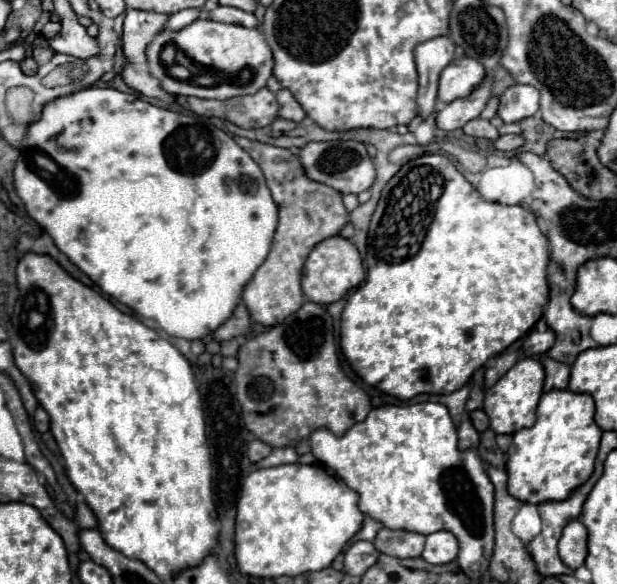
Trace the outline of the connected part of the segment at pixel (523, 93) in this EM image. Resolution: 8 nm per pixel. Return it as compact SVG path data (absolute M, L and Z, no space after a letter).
M512 85L500 97L498 115L504 123L514 123L538 113L540 93L532 85Z

